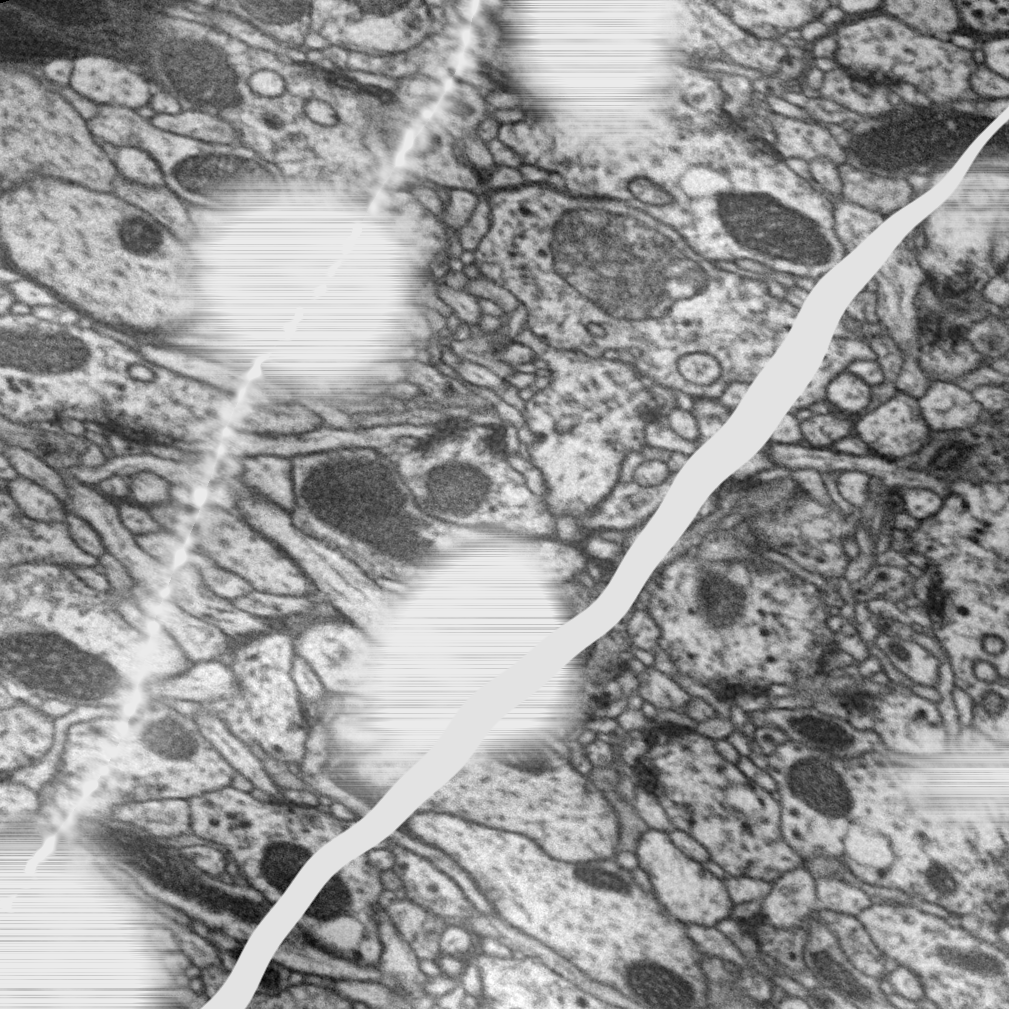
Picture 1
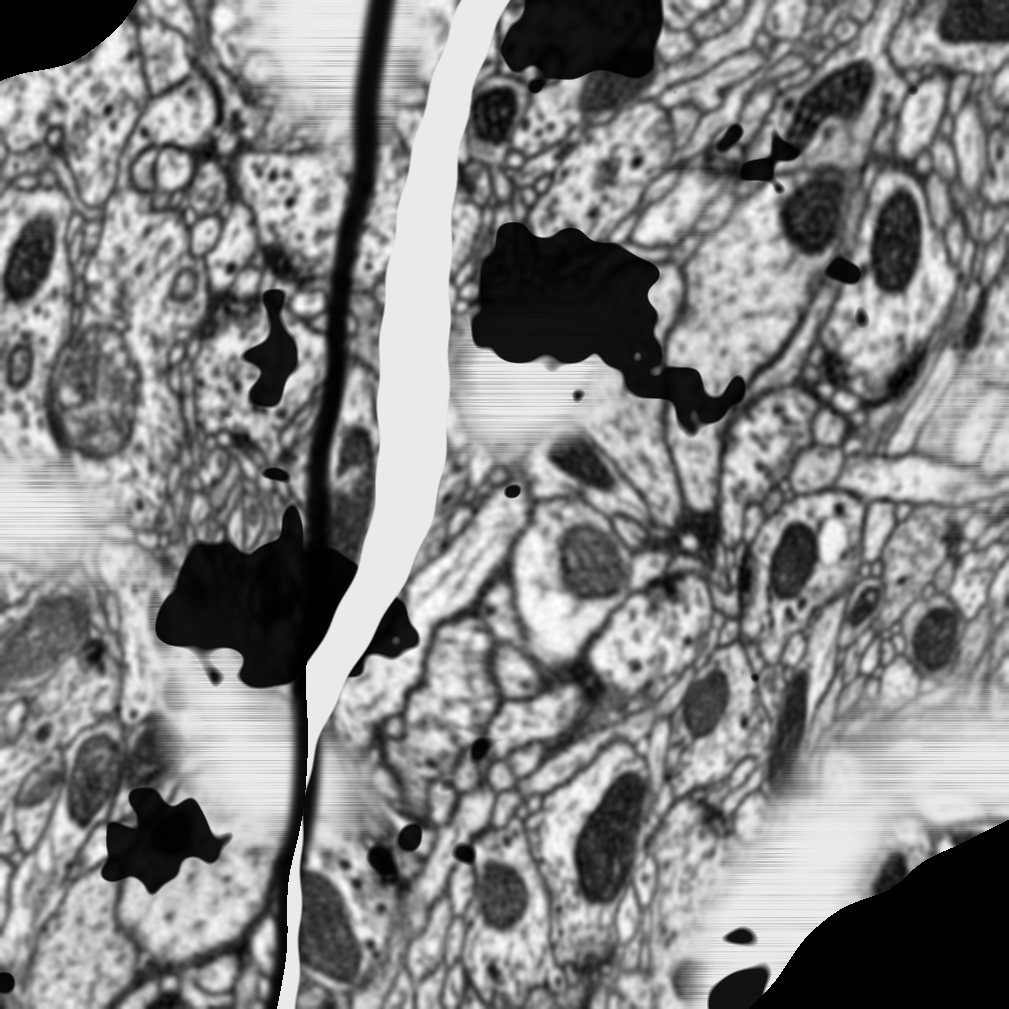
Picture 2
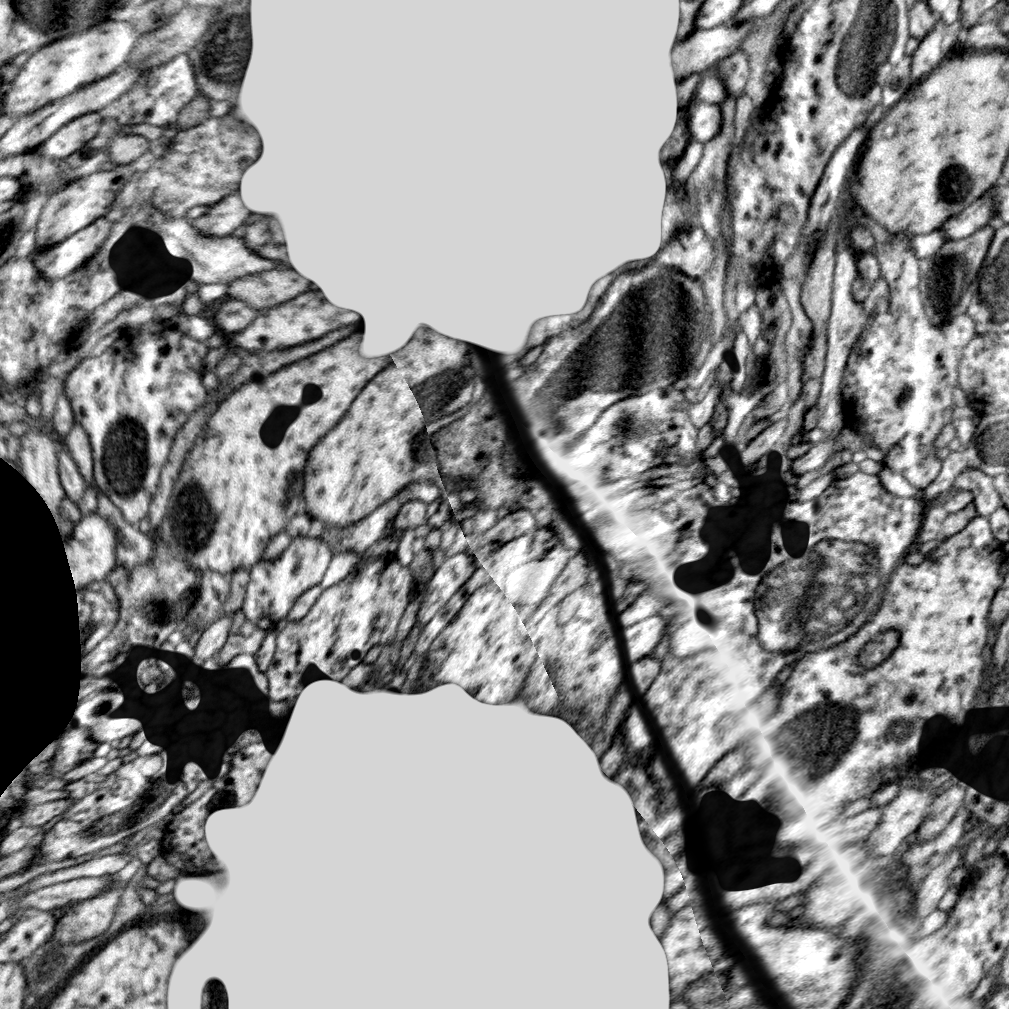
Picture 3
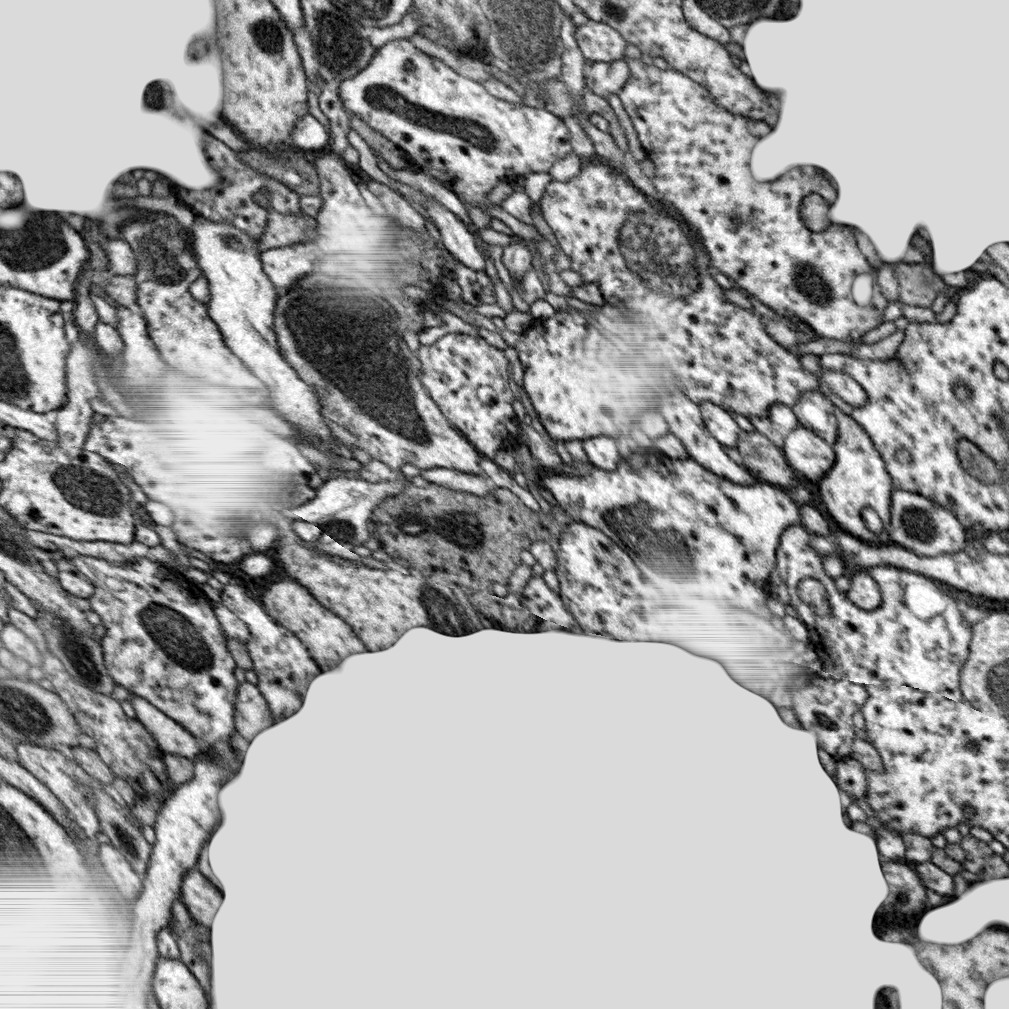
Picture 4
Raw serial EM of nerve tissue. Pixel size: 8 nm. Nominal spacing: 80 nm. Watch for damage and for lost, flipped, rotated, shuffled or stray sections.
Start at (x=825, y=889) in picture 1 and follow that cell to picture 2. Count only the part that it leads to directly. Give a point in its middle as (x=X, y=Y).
(x=674, y=47)

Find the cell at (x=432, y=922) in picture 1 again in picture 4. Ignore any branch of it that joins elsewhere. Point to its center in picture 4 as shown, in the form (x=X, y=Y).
(x=253, y=720)

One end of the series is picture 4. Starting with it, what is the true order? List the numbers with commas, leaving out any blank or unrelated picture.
4, 2, 3, 1

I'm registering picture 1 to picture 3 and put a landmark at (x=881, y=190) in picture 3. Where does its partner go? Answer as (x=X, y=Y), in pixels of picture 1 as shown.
(x=166, y=312)

